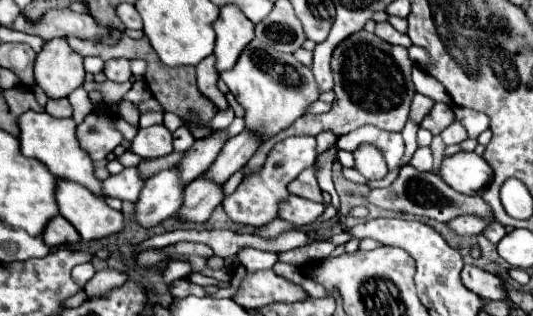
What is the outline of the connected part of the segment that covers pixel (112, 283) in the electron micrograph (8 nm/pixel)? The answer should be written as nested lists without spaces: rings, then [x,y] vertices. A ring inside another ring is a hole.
[[[98,271],[84,287],[84,291],[88,293],[88,297],[100,297],[106,295],[110,289],[120,287],[124,281],[128,279],[126,273],[120,271]]]

